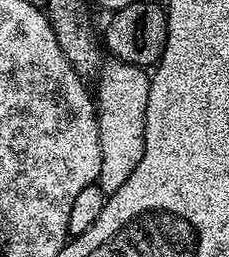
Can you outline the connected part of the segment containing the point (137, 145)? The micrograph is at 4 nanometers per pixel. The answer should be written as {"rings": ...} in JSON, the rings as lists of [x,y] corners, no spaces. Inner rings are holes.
{"rings":[[[111,60],[102,67],[97,77],[99,87],[94,87],[93,97],[97,111],[97,129],[99,132],[99,180],[97,185],[108,195],[117,192],[129,175],[137,168],[141,152],[145,152],[145,104],[149,104],[148,71],[141,66],[129,66],[126,62]]]}

